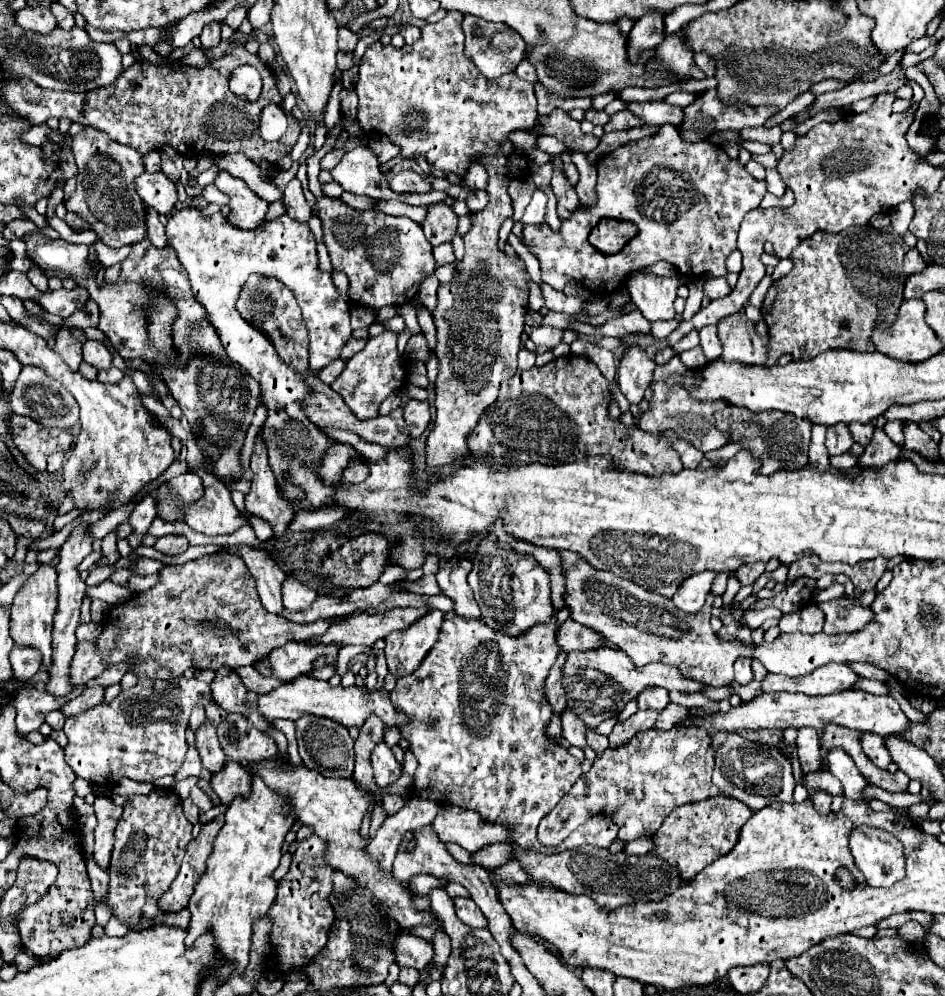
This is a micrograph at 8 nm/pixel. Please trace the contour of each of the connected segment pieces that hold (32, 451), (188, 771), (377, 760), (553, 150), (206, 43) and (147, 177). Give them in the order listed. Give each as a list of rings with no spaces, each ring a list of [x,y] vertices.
[[[11,414],[11,432],[15,448],[39,472],[45,472],[49,454],[69,452],[73,446],[73,436],[69,434],[69,430],[41,428],[27,416]]]
[[[189,748],[189,750],[187,750],[187,756],[185,756],[185,762],[183,762],[181,768],[173,774],[173,778],[179,782],[179,780],[183,780],[183,778],[187,778],[187,776],[199,776],[201,770],[203,770],[203,764],[201,764],[201,760],[199,760],[197,750],[195,750],[195,748]]]
[[[385,742],[377,744],[373,748],[373,752],[371,752],[371,768],[373,768],[375,784],[379,788],[393,784],[401,776],[401,766],[397,764],[391,748]]]
[[[539,136],[539,142],[537,144],[539,144],[539,150],[543,150],[543,152],[547,152],[551,156],[567,152],[567,144],[563,144],[561,140],[551,138],[551,136]]]
[[[211,22],[211,24],[207,24],[205,28],[203,28],[203,32],[201,32],[201,46],[203,48],[213,48],[213,46],[217,46],[219,44],[219,40],[221,40],[221,22]]]
[[[139,174],[139,180],[135,180],[135,188],[139,188],[139,196],[147,206],[153,206],[159,214],[167,214],[173,210],[177,200],[175,184],[163,174]]]

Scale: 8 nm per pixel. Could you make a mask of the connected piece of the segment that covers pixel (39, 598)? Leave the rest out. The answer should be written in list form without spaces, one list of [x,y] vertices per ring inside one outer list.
[[[39,564],[39,570],[25,580],[11,604],[11,638],[19,646],[37,648],[43,654],[43,668],[49,670],[51,660],[51,630],[53,614],[57,610],[57,588],[55,588],[55,564]]]

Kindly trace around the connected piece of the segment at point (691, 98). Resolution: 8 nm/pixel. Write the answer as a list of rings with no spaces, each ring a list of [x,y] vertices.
[[[673,92],[673,94],[669,94],[667,98],[665,98],[665,102],[667,104],[673,104],[673,106],[685,106],[685,104],[691,104],[691,102],[695,102],[695,98],[697,98],[697,94],[691,94],[691,92]]]

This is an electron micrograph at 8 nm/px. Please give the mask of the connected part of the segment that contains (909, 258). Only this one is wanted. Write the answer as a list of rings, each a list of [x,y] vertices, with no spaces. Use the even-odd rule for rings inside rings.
[[[911,248],[911,250],[905,254],[905,272],[907,272],[907,274],[917,274],[917,272],[921,272],[925,266],[927,266],[927,262],[923,260],[923,256],[919,254],[917,248]],[[907,268],[915,268],[915,270],[907,270]]]

